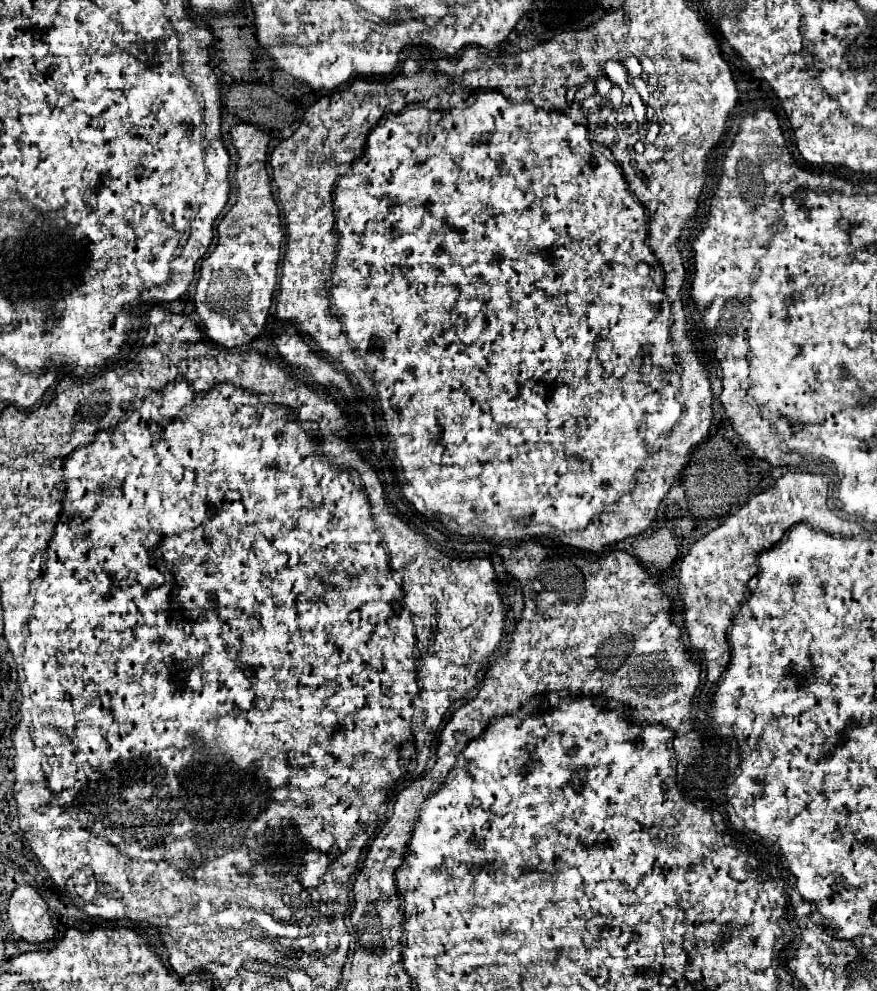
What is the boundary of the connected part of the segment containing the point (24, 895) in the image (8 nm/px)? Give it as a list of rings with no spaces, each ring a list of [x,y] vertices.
[[[17,887],[7,903],[7,915],[13,931],[31,943],[53,939],[55,925],[51,923],[47,903],[33,887]]]

